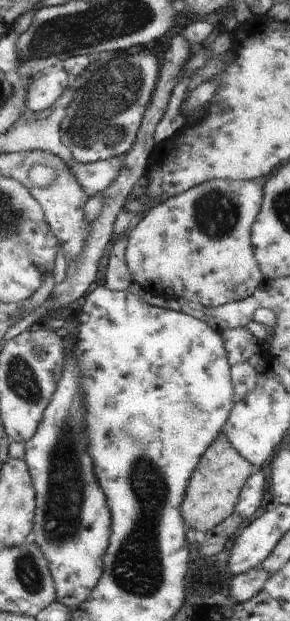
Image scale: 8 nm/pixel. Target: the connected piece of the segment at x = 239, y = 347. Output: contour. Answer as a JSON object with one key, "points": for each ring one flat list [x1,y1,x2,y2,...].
{"points":[[248,327,223,330,221,337,231,366,245,363,254,354,261,353,261,341,254,337]]}

